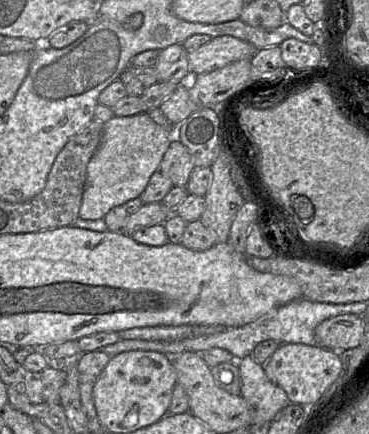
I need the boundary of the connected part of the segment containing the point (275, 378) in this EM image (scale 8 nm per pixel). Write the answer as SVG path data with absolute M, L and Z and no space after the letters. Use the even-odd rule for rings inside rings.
M301 343L281 344L262 365L267 377L286 392L291 403L315 404L341 373L340 352Z

